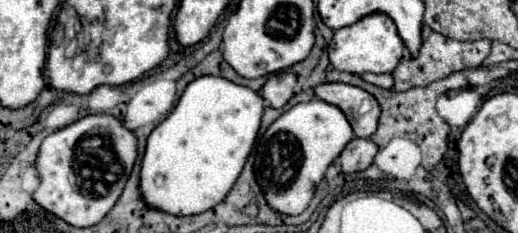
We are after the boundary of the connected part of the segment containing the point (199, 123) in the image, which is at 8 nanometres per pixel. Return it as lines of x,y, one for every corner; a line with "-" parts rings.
212,75
188,83
174,111
146,141
138,187
144,205
176,217
198,215
218,205
236,183
252,151
262,111
262,97
250,87

